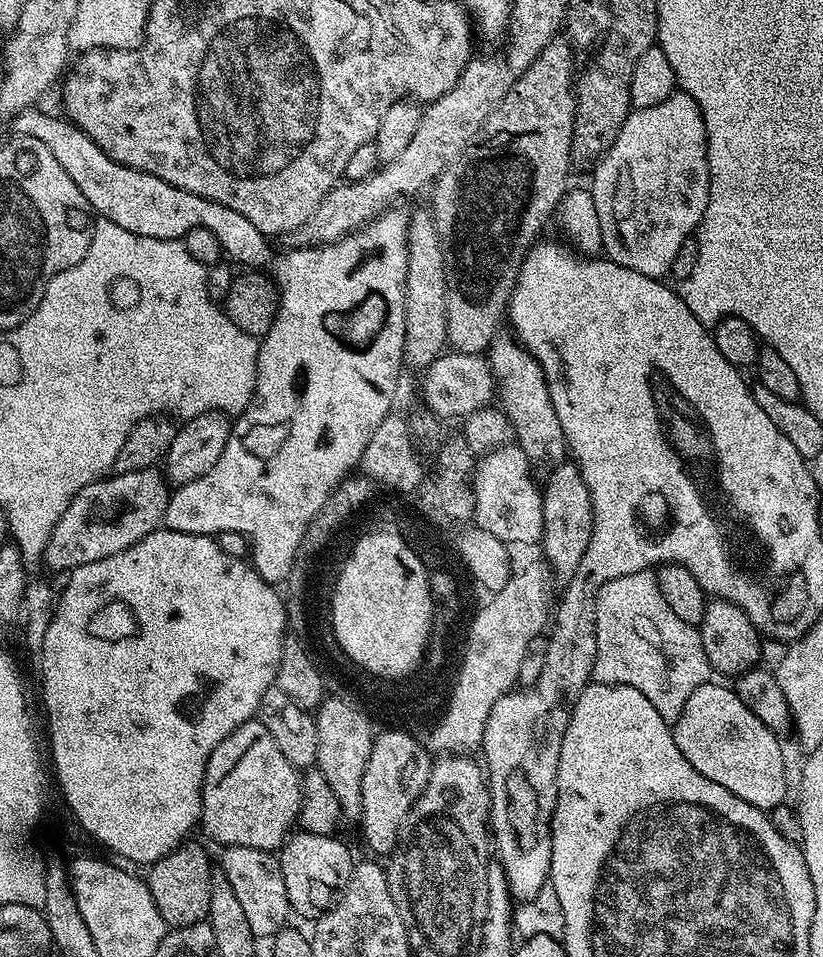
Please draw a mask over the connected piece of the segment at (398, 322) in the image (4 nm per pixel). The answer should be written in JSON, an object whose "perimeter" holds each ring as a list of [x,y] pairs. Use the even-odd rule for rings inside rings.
{"perimeter":[[[393,206],[374,217],[370,223],[357,228],[352,235],[343,236],[333,244],[292,246],[289,247],[289,252],[277,254],[276,261],[270,269],[270,275],[275,280],[280,293],[280,305],[270,330],[260,340],[256,389],[252,395],[252,401],[235,417],[230,442],[226,442],[226,450],[222,450],[222,458],[218,458],[218,462],[214,462],[214,466],[206,470],[202,478],[194,478],[194,482],[179,485],[169,495],[163,527],[169,528],[171,532],[185,532],[213,538],[226,530],[234,530],[249,540],[250,563],[267,584],[272,580],[280,580],[280,576],[288,572],[288,560],[292,560],[292,548],[296,548],[296,540],[300,540],[300,532],[304,532],[304,524],[308,524],[308,516],[312,516],[312,512],[320,508],[320,503],[325,500],[325,497],[329,497],[345,477],[359,465],[366,446],[370,446],[370,438],[374,438],[374,430],[378,430],[378,426],[382,426],[382,422],[393,411],[392,403],[396,400],[396,387],[400,384],[400,368],[402,369],[404,364],[404,283],[408,257],[408,217],[407,211],[403,212],[400,206]]]}

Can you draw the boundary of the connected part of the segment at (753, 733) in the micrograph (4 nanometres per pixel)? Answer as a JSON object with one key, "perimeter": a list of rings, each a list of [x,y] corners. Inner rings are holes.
{"perimeter":[[[715,682],[698,686],[686,706],[682,706],[682,714],[674,721],[672,733],[678,750],[682,750],[686,762],[690,762],[698,774],[706,774],[710,782],[726,786],[726,790],[738,794],[742,802],[765,810],[785,803],[788,772],[784,769],[781,737],[771,732],[731,687],[723,688]]]}

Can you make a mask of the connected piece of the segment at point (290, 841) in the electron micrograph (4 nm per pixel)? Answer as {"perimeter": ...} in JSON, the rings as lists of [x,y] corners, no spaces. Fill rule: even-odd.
{"perimeter":[[[300,830],[289,835],[288,839],[284,841],[283,848],[279,849],[278,859],[282,870],[282,882],[286,882],[288,907],[295,915],[297,912],[300,916],[319,918],[340,901],[340,896],[346,890],[346,886],[350,882],[354,857],[352,857],[351,850],[342,841],[336,839],[335,835],[323,836],[322,834],[310,834]]]}

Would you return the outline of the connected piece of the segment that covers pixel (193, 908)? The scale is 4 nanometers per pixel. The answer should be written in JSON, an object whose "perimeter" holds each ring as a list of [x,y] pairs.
{"perimeter":[[[192,843],[180,844],[173,852],[166,854],[166,858],[154,862],[147,869],[148,889],[169,929],[194,926],[208,918],[214,864],[208,861],[208,852],[202,845]]]}

